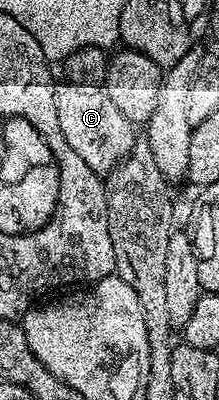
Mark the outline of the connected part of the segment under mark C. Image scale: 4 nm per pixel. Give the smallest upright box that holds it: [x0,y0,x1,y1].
[54,81,136,177]

